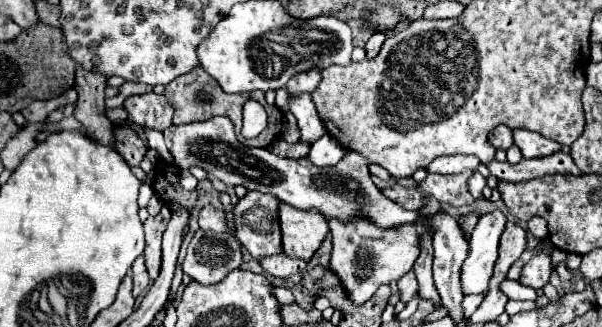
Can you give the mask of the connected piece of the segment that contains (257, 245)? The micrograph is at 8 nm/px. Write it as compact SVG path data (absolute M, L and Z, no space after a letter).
M247 191L247 195L233 207L235 235L255 259L283 251L277 205L279 201L273 195Z

